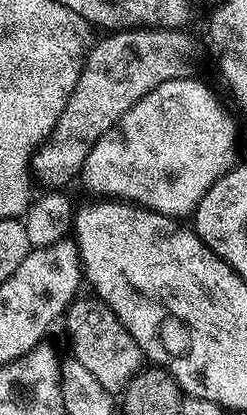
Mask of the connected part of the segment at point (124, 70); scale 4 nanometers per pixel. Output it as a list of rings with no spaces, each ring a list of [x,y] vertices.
[[[128,28],[120,32],[103,35],[103,40],[86,56],[86,65],[81,65],[78,80],[74,83],[72,94],[67,98],[64,110],[50,131],[48,139],[30,158],[30,170],[35,181],[47,184],[47,189],[62,190],[65,184],[79,179],[82,167],[96,141],[109,128],[117,124],[119,118],[140,98],[144,98],[156,86],[173,80],[189,80],[195,75],[194,67],[198,64],[198,44],[189,36],[189,31],[172,28]]]

